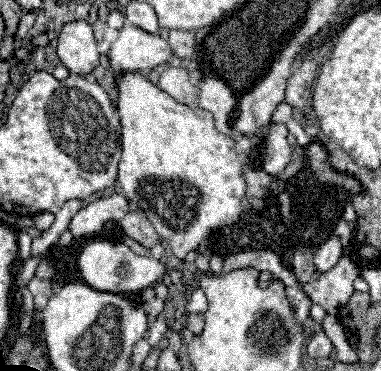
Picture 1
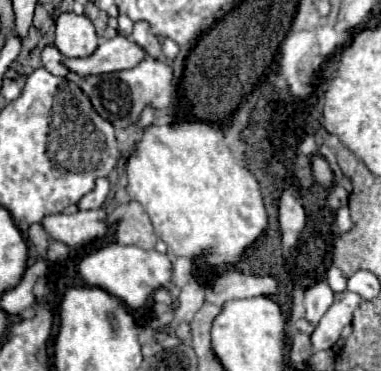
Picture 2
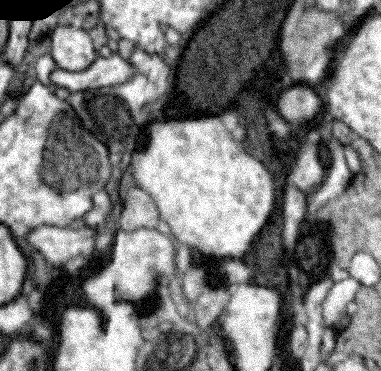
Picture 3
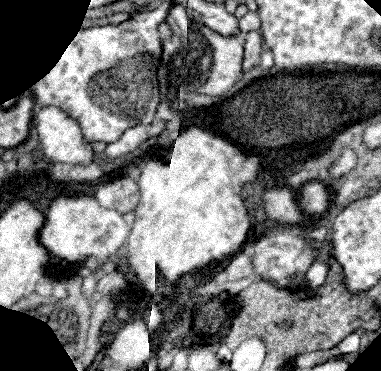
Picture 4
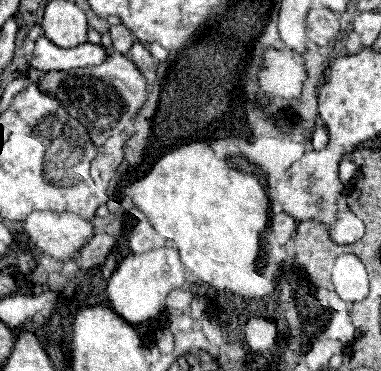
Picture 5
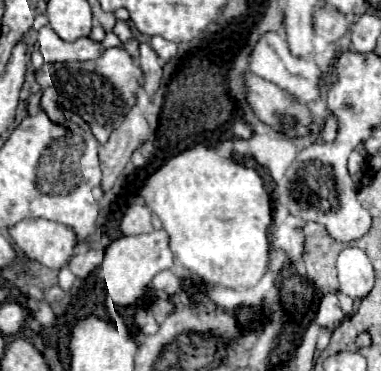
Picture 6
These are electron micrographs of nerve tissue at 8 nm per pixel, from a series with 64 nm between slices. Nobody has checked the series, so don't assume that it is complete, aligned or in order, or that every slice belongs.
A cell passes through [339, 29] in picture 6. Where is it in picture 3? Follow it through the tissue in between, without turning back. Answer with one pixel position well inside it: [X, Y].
[328, 0]

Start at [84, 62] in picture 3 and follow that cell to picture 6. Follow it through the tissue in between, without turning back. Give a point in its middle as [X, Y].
[69, 15]

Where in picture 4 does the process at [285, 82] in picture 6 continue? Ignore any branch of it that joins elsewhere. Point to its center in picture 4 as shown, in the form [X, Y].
[347, 162]

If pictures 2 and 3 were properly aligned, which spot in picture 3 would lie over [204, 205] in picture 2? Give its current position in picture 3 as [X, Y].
[206, 189]

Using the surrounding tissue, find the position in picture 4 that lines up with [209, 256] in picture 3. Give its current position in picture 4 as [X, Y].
[141, 275]

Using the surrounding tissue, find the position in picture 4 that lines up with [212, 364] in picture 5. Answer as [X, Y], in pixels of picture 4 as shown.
[79, 335]

